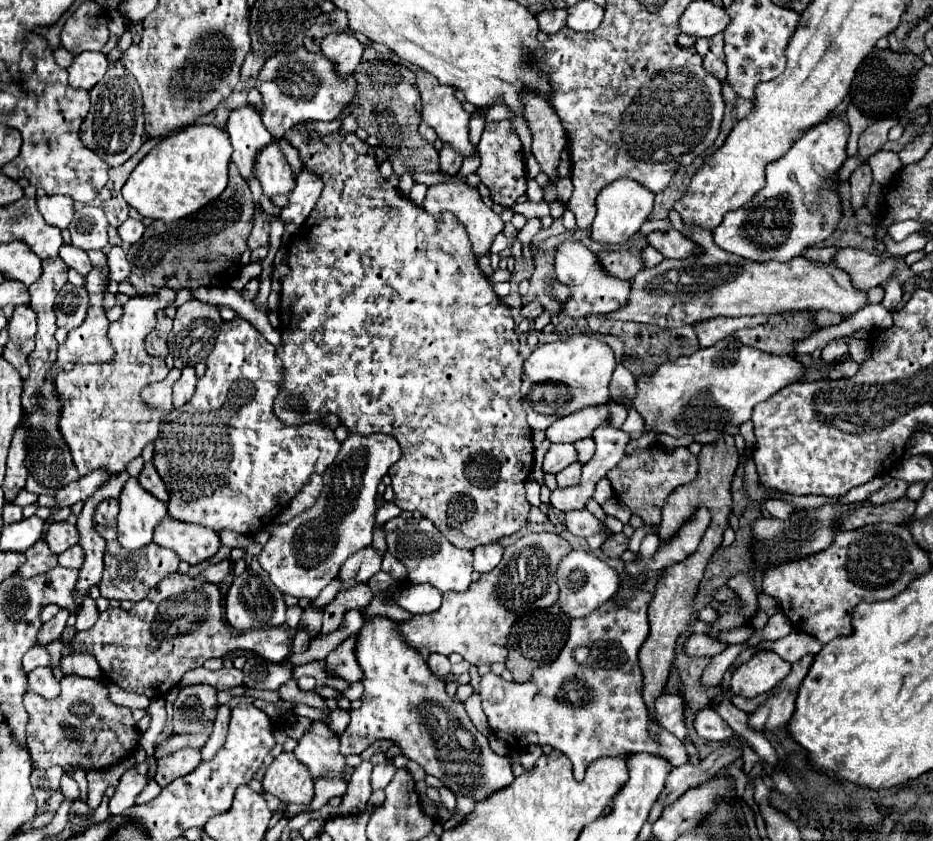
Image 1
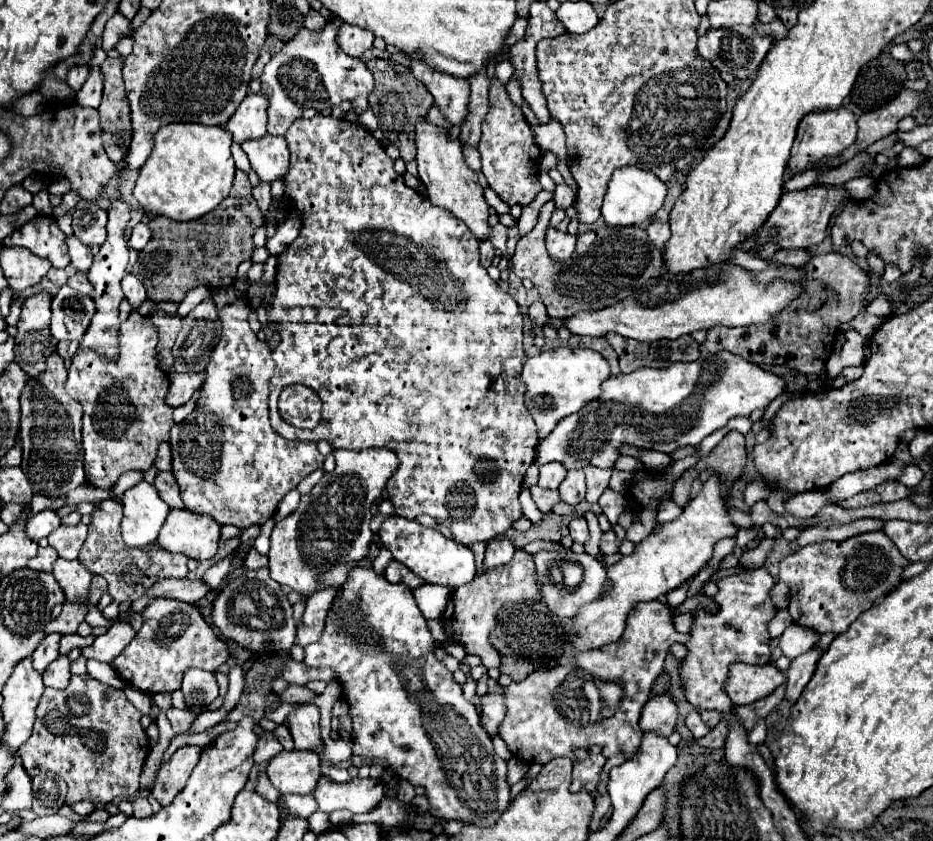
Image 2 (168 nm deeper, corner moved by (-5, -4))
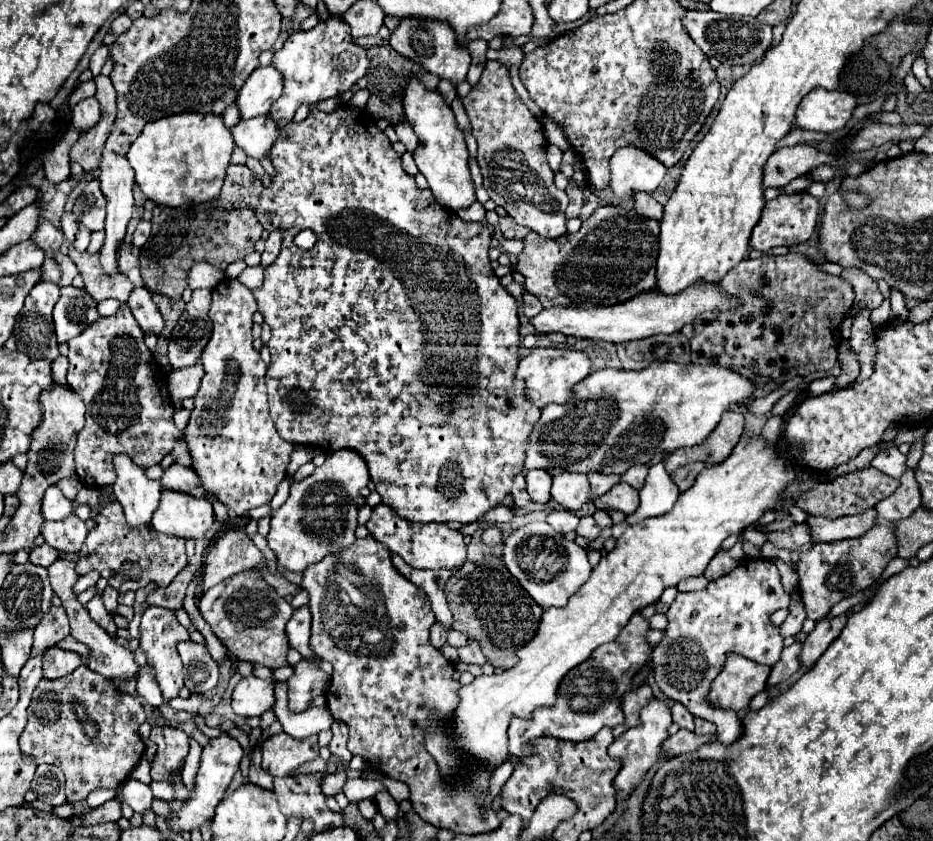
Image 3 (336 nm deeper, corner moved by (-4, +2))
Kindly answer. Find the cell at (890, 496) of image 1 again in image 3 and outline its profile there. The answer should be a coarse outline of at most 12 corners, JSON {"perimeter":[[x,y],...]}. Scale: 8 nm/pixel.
{"perimeter":[[868,467],[814,485],[796,505],[836,519],[872,509],[900,485]]}

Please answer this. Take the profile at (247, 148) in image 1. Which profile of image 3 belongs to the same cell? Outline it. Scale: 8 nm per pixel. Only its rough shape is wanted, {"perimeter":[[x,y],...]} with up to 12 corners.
{"perimeter":[[256,67],[236,97],[240,117],[268,115],[282,95],[276,67]]}

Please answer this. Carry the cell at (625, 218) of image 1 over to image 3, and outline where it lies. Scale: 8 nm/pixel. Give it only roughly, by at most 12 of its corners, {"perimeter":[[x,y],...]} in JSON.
{"perimeter":[[634,145],[610,159],[612,191],[652,193],[666,167]]}

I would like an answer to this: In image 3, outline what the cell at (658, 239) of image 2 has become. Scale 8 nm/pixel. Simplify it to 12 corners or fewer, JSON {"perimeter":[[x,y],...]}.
{"perimeter":[[648,193],[632,197],[636,213],[662,219],[662,205]]}

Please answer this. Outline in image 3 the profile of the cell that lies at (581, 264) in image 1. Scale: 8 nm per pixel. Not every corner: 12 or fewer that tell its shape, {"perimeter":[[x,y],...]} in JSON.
{"perimeter":[[486,61],[462,103],[488,197],[564,235],[544,129],[508,67]]}

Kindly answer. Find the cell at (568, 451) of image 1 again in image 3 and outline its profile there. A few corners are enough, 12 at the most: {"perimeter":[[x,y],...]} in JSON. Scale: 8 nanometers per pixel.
{"perimeter":[[526,471],[526,491],[532,503],[550,501],[552,477]]}

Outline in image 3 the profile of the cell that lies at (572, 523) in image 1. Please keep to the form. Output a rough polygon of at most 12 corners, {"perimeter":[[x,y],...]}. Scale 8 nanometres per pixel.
{"perimeter":[[566,509],[550,511],[546,521],[568,533],[578,525],[578,517]]}

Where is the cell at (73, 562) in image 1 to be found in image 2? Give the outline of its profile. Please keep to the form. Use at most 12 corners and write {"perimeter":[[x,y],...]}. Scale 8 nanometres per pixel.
{"perimeter":[[57,559],[53,577],[67,601],[85,601],[91,571],[79,559]]}

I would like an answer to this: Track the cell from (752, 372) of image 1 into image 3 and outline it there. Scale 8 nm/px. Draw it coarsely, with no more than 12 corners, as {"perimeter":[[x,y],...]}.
{"perimeter":[[718,365],[592,371],[524,469],[624,475],[700,445],[754,383]]}

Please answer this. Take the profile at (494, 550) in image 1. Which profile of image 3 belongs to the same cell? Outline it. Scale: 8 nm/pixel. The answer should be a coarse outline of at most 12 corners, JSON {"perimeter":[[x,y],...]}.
{"perimeter":[[498,525],[482,531],[482,541],[490,547],[500,545],[502,531]]}

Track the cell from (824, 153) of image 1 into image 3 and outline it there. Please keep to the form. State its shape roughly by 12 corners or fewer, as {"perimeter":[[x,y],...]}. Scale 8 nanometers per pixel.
{"perimeter":[[812,89],[796,109],[800,129],[834,135],[850,121],[856,99]]}

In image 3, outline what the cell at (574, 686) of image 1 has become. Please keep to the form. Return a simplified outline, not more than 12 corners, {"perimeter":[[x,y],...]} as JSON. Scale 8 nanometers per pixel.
{"perimeter":[[636,613],[564,677],[552,709],[512,719],[510,755],[538,737],[586,741],[624,721],[648,663]]}

